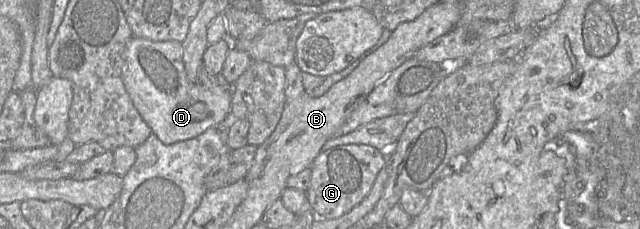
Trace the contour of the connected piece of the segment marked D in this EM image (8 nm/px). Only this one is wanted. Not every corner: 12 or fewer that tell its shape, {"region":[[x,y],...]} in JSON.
{"region":[[132,36],[122,80],[166,145],[230,115],[190,81],[179,41]]}

